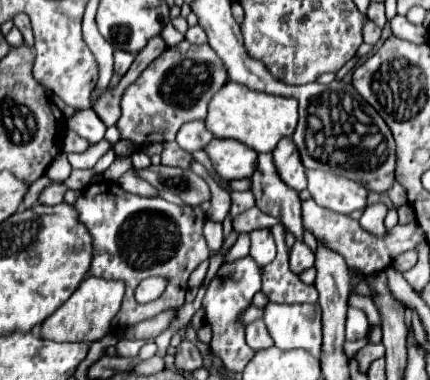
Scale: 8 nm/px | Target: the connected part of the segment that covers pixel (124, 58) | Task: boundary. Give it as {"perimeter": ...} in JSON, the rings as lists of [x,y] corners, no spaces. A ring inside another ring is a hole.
{"perimeter":[[[116,49],[116,51],[114,51],[114,73],[116,73],[116,75],[124,75],[124,73],[130,69],[130,61],[132,61],[130,53]]]}

